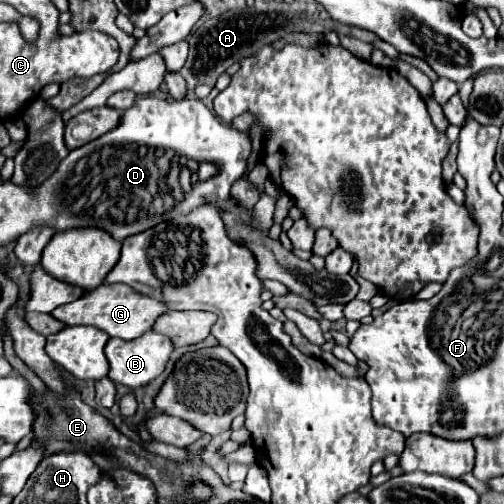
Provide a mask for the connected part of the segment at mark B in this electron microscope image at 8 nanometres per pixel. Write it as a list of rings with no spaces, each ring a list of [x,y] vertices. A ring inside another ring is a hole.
[[[148,331],[144,333],[140,339],[132,339],[132,341],[124,341],[124,339],[110,339],[106,345],[106,357],[110,361],[110,373],[108,377],[114,383],[122,383],[130,389],[138,389],[144,387],[148,383],[152,383],[166,367],[170,355],[174,351],[174,343],[172,339],[168,339],[166,335],[160,335],[156,331]]]

